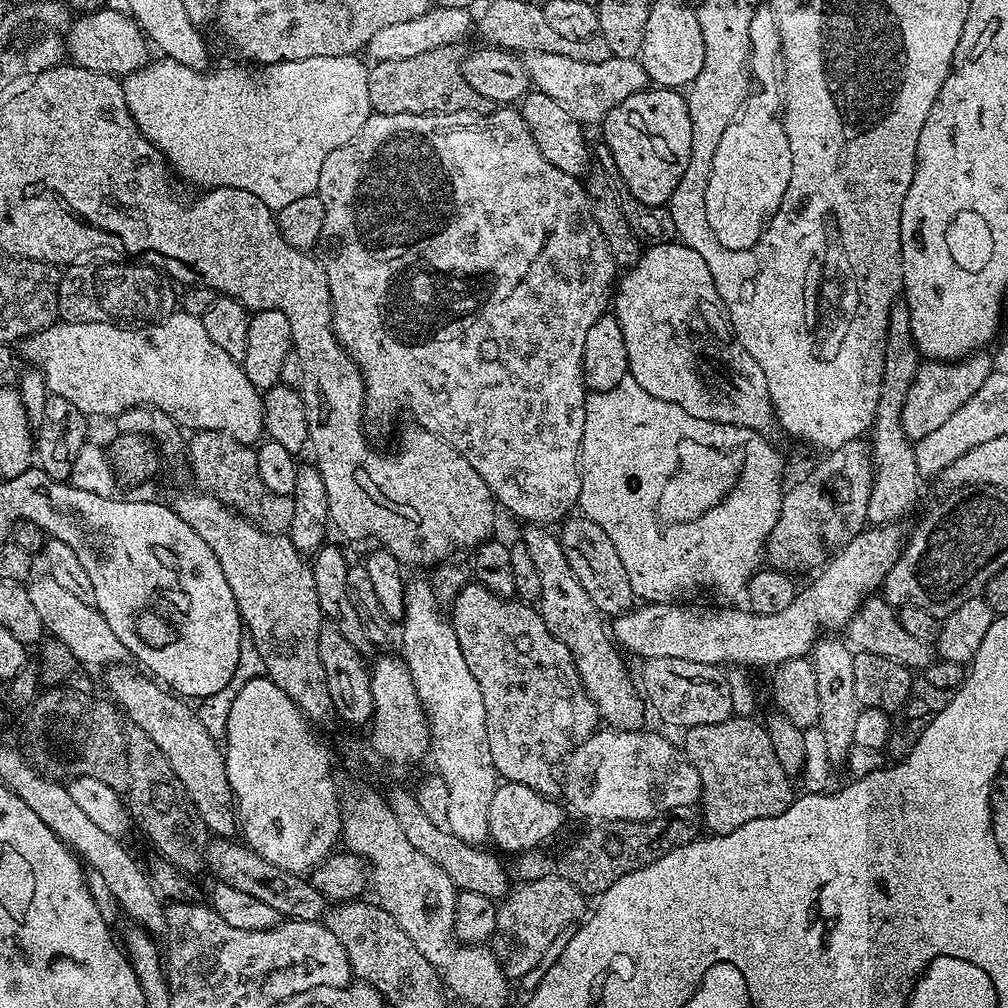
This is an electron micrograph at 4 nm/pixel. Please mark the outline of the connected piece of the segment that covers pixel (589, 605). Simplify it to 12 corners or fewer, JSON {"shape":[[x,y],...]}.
{"shape":[[528,526],[546,630],[616,730],[639,729],[628,681],[605,617],[574,578],[559,535]]}

